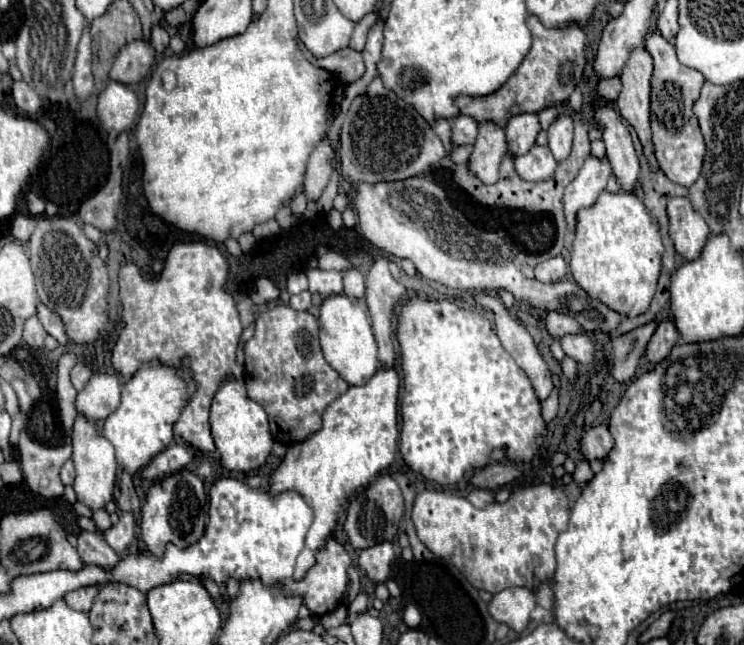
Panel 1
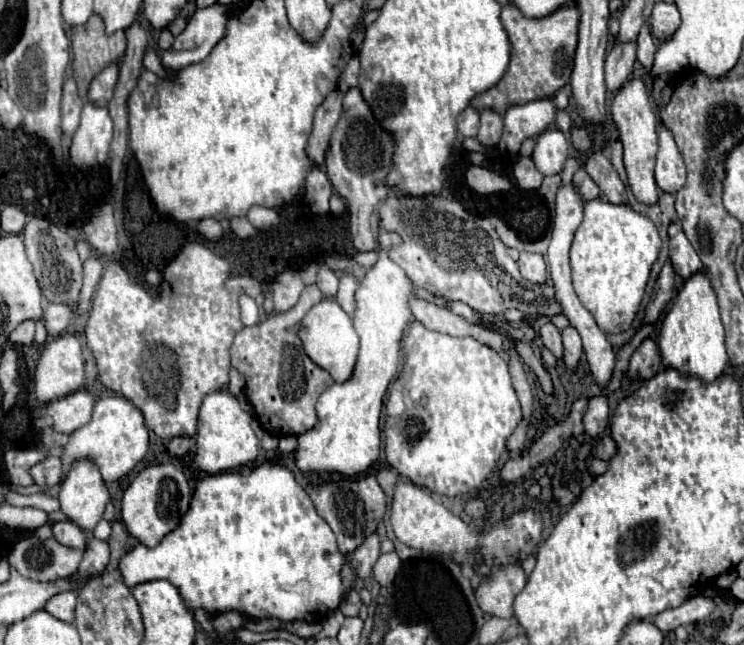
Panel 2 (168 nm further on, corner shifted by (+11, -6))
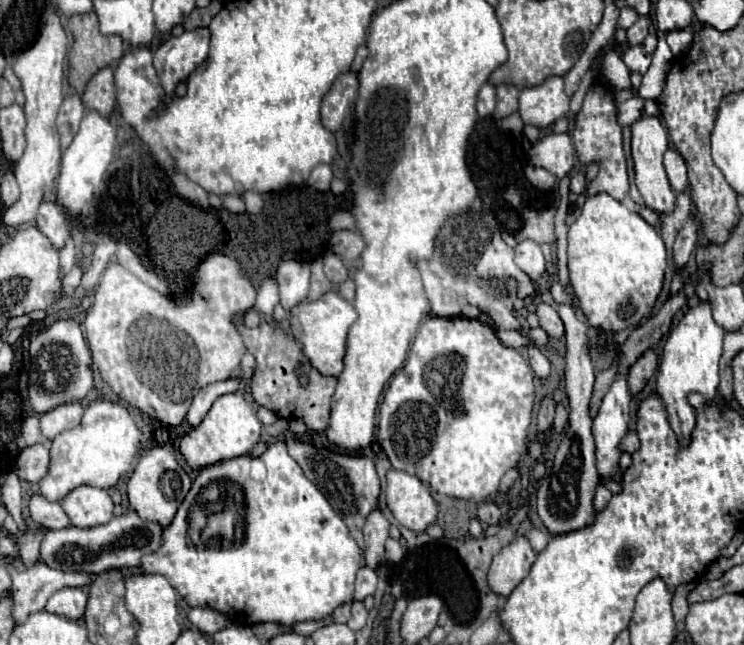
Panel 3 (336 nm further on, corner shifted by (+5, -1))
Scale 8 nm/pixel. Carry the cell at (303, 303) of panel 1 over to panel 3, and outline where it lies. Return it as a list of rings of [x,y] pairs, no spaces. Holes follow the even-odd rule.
[[[298,260],[280,262],[276,270],[276,282],[280,286],[280,304],[284,310],[292,310],[308,296],[310,266]]]

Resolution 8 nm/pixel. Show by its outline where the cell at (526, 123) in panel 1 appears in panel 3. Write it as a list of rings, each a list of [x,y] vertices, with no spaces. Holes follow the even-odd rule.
[[[560,76],[546,78],[540,86],[520,92],[518,114],[524,124],[538,128],[550,128],[558,118],[570,110],[570,96],[564,92],[564,80]]]

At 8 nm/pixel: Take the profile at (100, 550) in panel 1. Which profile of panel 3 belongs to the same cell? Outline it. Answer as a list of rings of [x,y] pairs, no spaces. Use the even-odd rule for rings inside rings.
[[[32,496],[30,500],[30,514],[32,520],[44,528],[60,530],[70,526],[70,518],[64,514],[60,502],[48,502],[42,496]]]

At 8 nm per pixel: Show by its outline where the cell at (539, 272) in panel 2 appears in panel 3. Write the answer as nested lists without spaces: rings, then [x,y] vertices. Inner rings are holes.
[[[522,240],[516,248],[516,264],[532,278],[538,280],[544,274],[544,256],[542,256],[542,248],[540,244],[532,242],[532,240]]]

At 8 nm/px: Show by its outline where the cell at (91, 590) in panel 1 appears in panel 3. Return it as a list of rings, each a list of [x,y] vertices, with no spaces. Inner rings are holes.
[[[62,588],[50,596],[46,604],[46,612],[78,620],[84,616],[86,600],[88,600],[88,594],[82,588]]]

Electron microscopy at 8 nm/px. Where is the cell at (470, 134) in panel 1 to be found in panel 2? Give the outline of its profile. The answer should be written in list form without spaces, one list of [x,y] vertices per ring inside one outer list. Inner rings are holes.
[[[466,107],[460,117],[458,117],[458,131],[464,137],[476,137],[478,133],[478,125],[480,125],[480,113],[474,107]]]

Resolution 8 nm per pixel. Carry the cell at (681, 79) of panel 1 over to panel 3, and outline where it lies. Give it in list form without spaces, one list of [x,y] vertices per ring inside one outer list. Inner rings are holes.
[[[674,148],[666,150],[664,166],[666,166],[666,174],[668,174],[672,190],[674,192],[682,192],[688,186],[688,174],[686,174],[684,158],[678,154],[678,150],[674,150]]]

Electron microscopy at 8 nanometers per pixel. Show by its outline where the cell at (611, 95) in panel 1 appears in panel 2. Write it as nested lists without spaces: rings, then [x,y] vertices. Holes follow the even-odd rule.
[[[636,41],[614,43],[610,53],[606,55],[606,83],[608,91],[618,91],[632,73],[632,65],[636,61]]]

